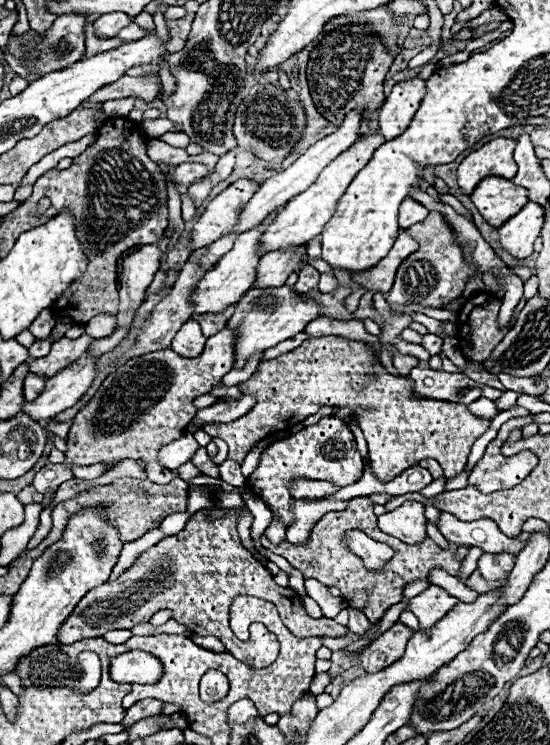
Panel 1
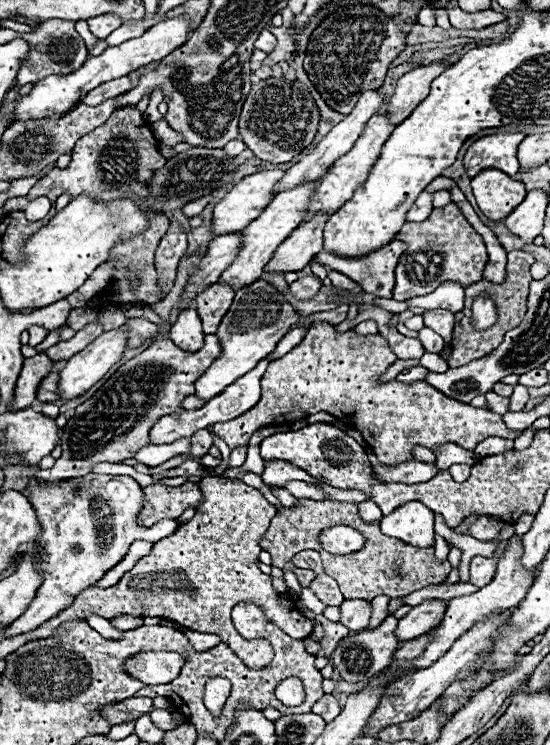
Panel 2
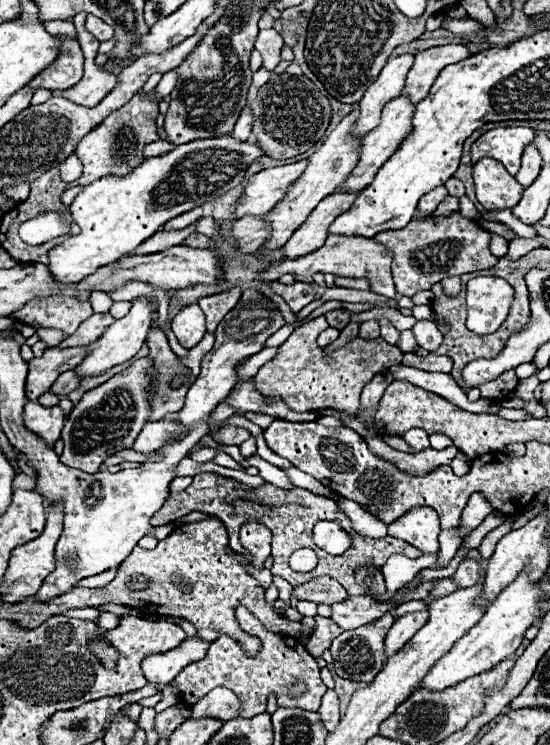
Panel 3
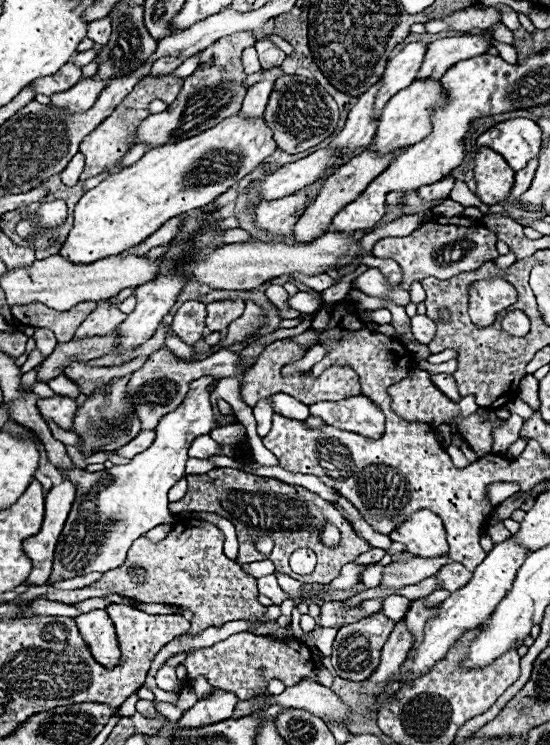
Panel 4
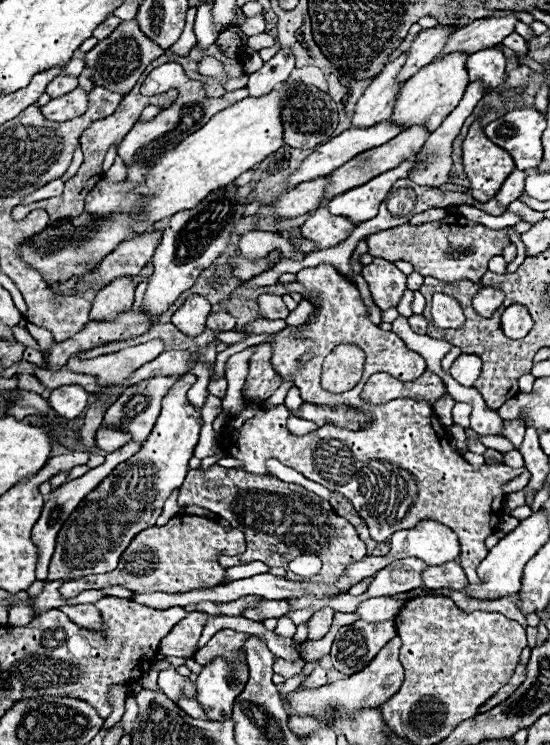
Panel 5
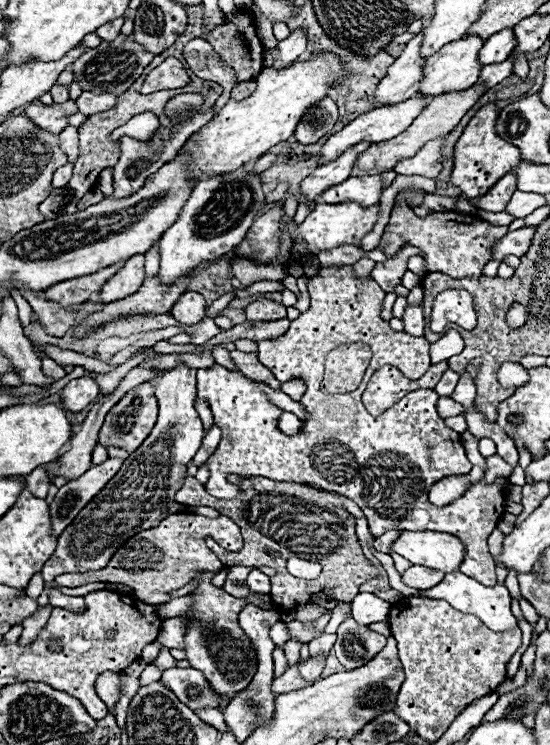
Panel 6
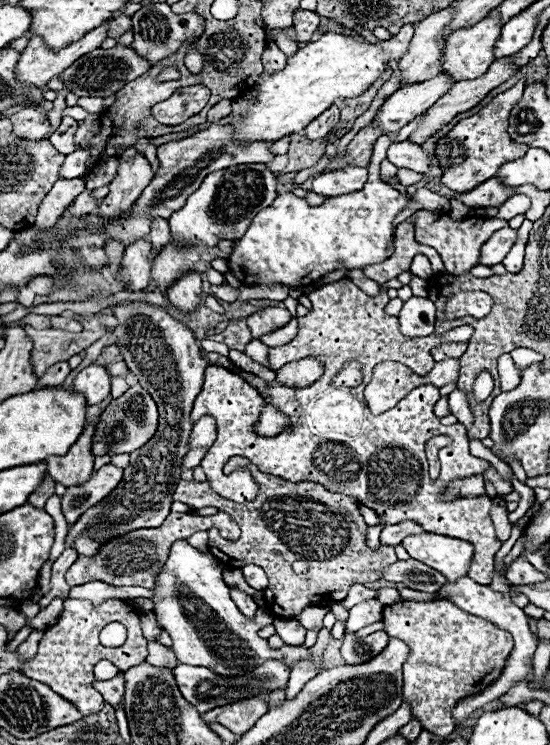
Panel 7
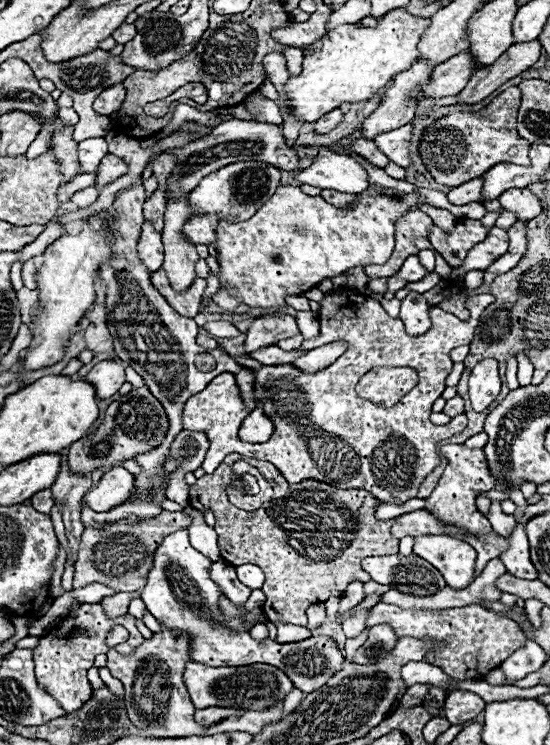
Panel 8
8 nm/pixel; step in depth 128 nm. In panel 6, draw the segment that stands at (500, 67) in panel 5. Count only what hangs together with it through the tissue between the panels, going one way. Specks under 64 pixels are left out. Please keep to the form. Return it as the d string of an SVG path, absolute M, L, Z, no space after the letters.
M504 30L500 34L490 36L484 46L478 52L478 62L482 66L486 64L498 64L504 62L512 53L516 46L516 37L512 30Z

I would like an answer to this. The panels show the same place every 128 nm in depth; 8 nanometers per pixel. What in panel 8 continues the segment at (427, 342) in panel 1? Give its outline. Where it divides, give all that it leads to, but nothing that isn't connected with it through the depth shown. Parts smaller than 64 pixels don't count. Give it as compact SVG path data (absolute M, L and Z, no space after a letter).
M410 292L402 300L402 308L400 308L400 320L404 322L406 334L410 336L426 334L432 326L428 312L430 312L430 304L424 300L424 296L418 292Z

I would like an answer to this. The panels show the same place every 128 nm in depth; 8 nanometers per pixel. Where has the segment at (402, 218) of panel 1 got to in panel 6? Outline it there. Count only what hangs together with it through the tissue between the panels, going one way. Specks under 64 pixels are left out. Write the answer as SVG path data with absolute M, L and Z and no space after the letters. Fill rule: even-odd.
M510 56L508 60L504 60L502 64L494 64L494 66L484 66L480 72L480 78L476 84L482 84L488 88L496 86L498 82L502 82L504 78L508 78L512 74L512 66L514 66L514 56ZM446 136L434 138L420 148L420 152L408 160L396 164L394 172L402 176L424 176L436 178L442 172L442 146L446 144Z

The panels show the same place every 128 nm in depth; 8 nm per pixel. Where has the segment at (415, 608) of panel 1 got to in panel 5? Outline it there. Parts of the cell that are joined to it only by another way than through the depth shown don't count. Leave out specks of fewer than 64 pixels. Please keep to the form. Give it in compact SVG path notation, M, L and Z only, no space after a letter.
M396 636L392 638L376 656L376 660L372 660L372 664L368 664L368 668L364 668L358 674L348 676L346 680L338 680L334 684L326 684L320 686L316 690L296 690L288 696L290 706L288 706L288 714L298 714L298 716L314 716L318 720L324 720L324 724L328 724L326 712L340 708L344 712L354 712L360 708L380 708L380 704L384 704L384 700L388 700L390 696L394 696L404 680L404 670L402 664L398 660L398 652L400 652L402 640Z

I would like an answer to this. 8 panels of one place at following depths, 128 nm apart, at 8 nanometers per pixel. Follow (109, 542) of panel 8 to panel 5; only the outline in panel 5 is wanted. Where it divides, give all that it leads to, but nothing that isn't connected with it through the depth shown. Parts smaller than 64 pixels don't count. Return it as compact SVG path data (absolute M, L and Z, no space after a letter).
M174 516L162 528L146 528L132 540L132 544L124 550L120 564L110 574L92 574L80 580L64 582L60 594L64 598L74 598L84 590L100 590L112 586L124 586L134 594L150 594L150 592L192 592L192 590L208 590L222 584L226 580L226 568L218 564L218 556L232 556L244 552L244 534L240 530L226 532L218 522L202 518L202 516Z

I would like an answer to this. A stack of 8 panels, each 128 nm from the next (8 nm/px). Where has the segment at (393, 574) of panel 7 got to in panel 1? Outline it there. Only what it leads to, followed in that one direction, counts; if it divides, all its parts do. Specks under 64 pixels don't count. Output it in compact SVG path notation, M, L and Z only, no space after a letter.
M502 552L502 554L482 554L478 560L478 570L486 580L504 580L512 570L516 556Z

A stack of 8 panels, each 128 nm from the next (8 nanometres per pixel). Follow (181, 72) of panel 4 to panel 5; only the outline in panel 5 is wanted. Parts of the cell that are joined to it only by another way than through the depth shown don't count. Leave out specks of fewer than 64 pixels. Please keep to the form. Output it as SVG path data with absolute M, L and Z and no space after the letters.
M204 4L198 8L198 14L196 14L196 24L194 24L194 32L196 32L196 38L198 38L198 48L200 50L206 50L208 46L214 44L216 36L220 34L220 30L212 24L212 4Z

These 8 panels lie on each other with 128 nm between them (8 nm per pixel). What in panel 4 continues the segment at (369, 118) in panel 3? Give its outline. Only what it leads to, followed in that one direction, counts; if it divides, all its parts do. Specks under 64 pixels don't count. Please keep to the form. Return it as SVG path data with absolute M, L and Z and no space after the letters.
M412 42L398 56L388 60L386 72L382 74L382 86L380 86L380 90L376 94L376 102L374 102L376 114L384 108L384 104L400 88L408 88L408 84L414 82L416 72L420 70L420 64L422 64L422 58L424 58L424 48L426 48L426 44Z

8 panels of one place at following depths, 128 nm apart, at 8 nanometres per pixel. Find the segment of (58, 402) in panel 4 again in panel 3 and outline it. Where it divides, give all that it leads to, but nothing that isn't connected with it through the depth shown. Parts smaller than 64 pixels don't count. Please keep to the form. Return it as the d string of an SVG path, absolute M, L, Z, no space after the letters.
M28 402L24 406L22 420L24 420L26 430L30 430L38 438L42 438L48 448L52 448L56 444L62 428L64 428L64 414L62 414L60 406L44 408L38 402Z

